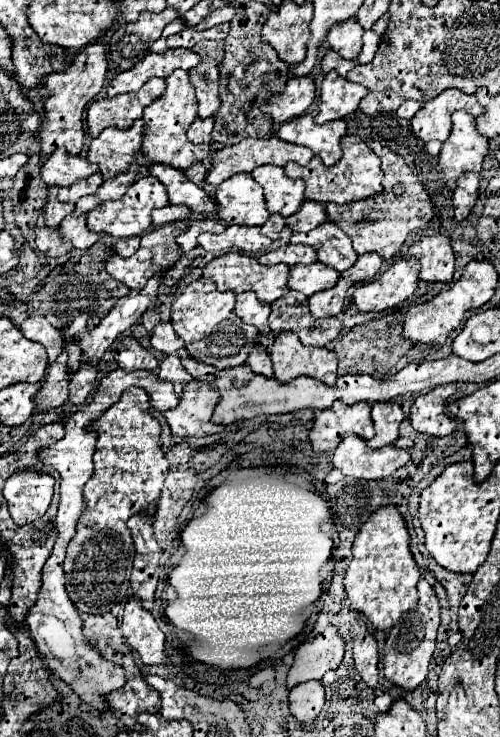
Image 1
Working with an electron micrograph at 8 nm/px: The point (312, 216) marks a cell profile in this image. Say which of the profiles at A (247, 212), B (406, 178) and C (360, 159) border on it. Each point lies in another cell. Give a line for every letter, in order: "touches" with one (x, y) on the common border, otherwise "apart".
A: apart
B: touches (326, 212)
C: touches (315, 201)

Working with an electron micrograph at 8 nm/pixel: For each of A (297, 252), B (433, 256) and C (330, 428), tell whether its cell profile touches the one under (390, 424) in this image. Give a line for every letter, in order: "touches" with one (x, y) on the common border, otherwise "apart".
A: apart
B: apart
C: touches (372, 424)

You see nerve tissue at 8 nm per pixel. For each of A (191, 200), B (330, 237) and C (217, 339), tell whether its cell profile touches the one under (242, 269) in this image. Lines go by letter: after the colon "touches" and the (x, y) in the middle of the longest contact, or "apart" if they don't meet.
A: apart
B: apart
C: touches (216, 285)

